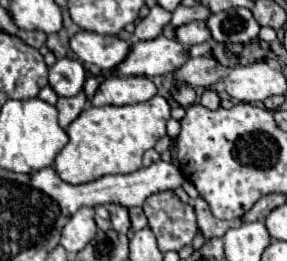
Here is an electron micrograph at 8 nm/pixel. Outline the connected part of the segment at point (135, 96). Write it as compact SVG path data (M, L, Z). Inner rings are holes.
M109 77L99 85L91 105L133 105L149 101L155 95L157 87L147 77Z

